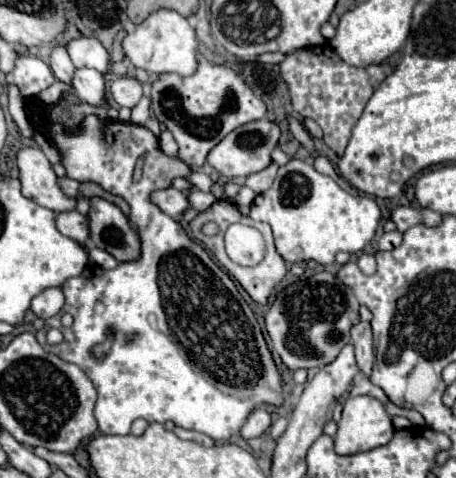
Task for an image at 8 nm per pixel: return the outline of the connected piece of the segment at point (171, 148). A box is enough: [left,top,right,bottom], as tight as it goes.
[160,129,178,157]

